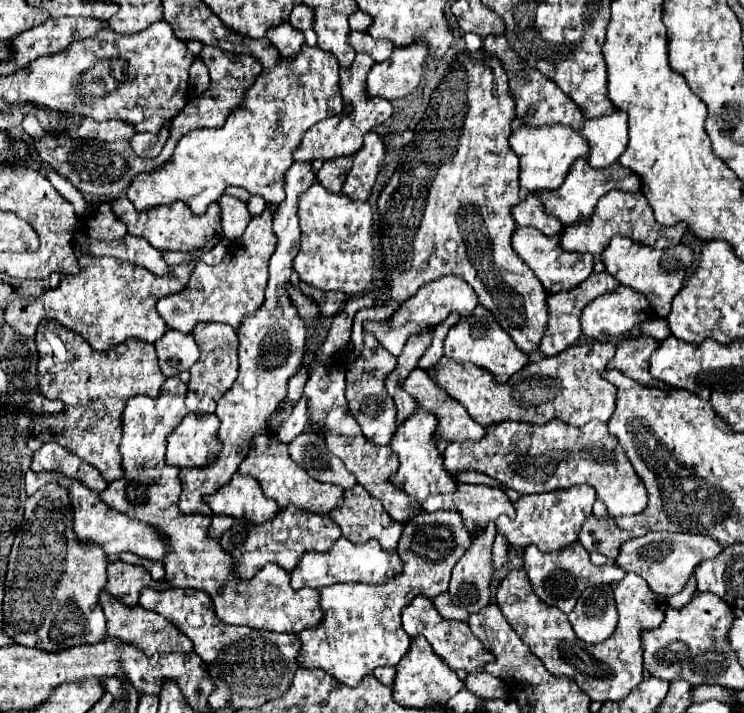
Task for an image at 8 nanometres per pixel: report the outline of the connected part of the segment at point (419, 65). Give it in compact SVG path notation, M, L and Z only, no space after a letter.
M414 42L406 48L396 48L390 60L378 62L368 72L366 94L386 100L394 100L410 94L422 78L424 60L428 48L422 42Z

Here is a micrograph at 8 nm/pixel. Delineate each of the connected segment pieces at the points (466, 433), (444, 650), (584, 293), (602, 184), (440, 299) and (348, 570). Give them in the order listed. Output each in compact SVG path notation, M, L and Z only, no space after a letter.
M416 368L402 388L426 410L434 412L438 418L438 440L462 442L462 440L482 440L486 436L486 428L470 420L470 414L462 404L446 394L444 388L430 380L428 370Z
M416 596L404 610L402 610L402 626L406 630L406 634L410 638L416 636L424 636L432 650L452 668L452 670L466 670L466 672L482 672L484 666L494 660L482 646L480 640L472 634L470 626L466 622L454 622L454 620L446 620L438 614L434 602L426 596Z
M602 272L602 274L590 274L582 284L566 290L566 292L558 292L558 294L550 294L548 296L548 324L546 324L546 332L538 344L538 352L542 356L554 356L554 354L560 354L562 350L566 350L568 346L572 346L580 336L580 314L584 310L586 304L590 304L594 298L602 296L604 292L610 292L618 286L618 280L614 280L608 272Z
M576 160L576 162L572 164L572 168L570 168L570 172L568 172L568 176L566 176L566 180L564 180L564 184L562 184L560 188L550 190L550 192L536 192L536 194L538 194L538 198L540 198L542 206L544 206L544 210L548 212L548 216L558 218L562 224L568 226L568 224L580 222L582 218L590 218L590 214L594 212L596 202L598 202L604 194L608 194L610 190L640 192L640 186L642 186L640 178L638 178L632 170L620 166L618 162L614 162L614 164L608 166L608 168L596 170L596 168L592 168L586 160Z
M444 276L440 280L434 280L434 282L428 282L424 284L412 298L408 298L394 316L390 316L388 320L378 320L378 322L363 322L363 328L365 332L370 332L374 336L378 336L382 340L382 346L398 356L408 340L410 334L416 334L416 332L422 332L424 328L430 328L430 326L436 326L440 324L442 320L446 320L446 316L450 312L458 312L460 316L468 316L472 314L476 308L476 292L470 288L470 284L466 284L466 280L462 280L460 276Z
M340 538L328 552L306 552L292 572L292 588L324 588L338 582L362 582L362 584L386 584L402 572L402 560L396 552L386 552L378 540L366 544L352 544Z

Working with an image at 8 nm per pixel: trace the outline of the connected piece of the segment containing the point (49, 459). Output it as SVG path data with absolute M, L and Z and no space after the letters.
M48 442L34 454L32 471L54 470L54 472L70 478L70 476L76 476L76 470L82 470L82 462L84 460L80 460L72 452L66 452L62 446Z

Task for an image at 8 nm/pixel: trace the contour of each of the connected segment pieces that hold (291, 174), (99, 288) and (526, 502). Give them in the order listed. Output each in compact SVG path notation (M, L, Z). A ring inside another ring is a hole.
M296 160L286 170L286 186L284 186L286 188L286 200L280 204L278 212L274 214L274 234L278 238L278 244L276 244L276 250L274 250L274 254L270 258L270 278L268 278L268 286L266 286L266 300L264 300L264 304L260 306L260 310L254 316L246 316L242 320L242 326L238 330L238 340L240 340L240 346L238 346L240 374L236 378L234 386L230 388L230 392L226 392L226 396L222 396L222 400L218 402L218 408L216 408L216 416L220 420L220 428L218 428L216 436L222 442L222 450L216 456L216 460L212 464L208 464L208 466L202 466L202 468L182 468L180 470L182 494L180 494L178 508L184 514L206 514L206 516L212 514L202 498L208 496L208 494L214 494L218 488L222 488L224 484L230 482L232 474L238 470L238 466L242 464L244 456L248 456L254 436L270 432L268 430L270 414L284 400L286 384L298 372L298 368L302 364L302 356L304 356L304 350L306 350L306 326L304 326L302 318L298 316L294 304L290 302L288 292L284 290L284 284L290 280L292 260L294 260L294 256L298 254L298 248L300 248L300 226L298 226L298 214L296 214L296 210L298 210L298 196L302 192L306 192L306 188L310 188L310 184L314 184L314 180L316 180L316 176L312 172L312 160Z
M80 256L80 272L76 276L62 276L58 288L42 294L46 318L58 320L62 326L80 334L94 350L110 350L128 338L156 342L164 332L166 324L156 312L156 302L162 296L178 294L186 288L194 260L178 266L170 266L170 276L154 276L150 270L104 256ZM98 270L110 270L110 280Z
M580 484L580 486L568 488L568 490L554 490L554 492L546 492L546 494L520 496L514 502L516 516L514 518L500 516L496 520L496 528L498 528L498 532L506 534L508 544L514 548L518 548L518 546L524 548L528 544L536 544L540 552L562 550L578 540L578 532L580 532L584 520L592 514L594 500L596 500L596 492L588 484Z

